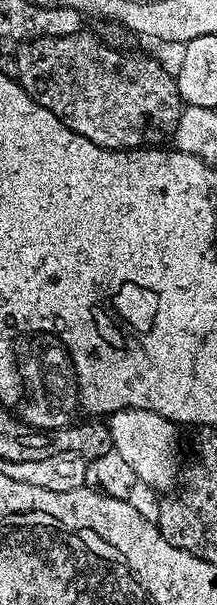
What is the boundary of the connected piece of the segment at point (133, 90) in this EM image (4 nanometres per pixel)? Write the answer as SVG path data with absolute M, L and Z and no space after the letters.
M41 36L27 40L18 52L16 79L27 94L44 110L56 114L68 130L88 138L96 146L115 150L129 150L143 146L158 146L169 141L176 130L176 122L184 107L178 92L175 73L158 60L146 56L129 56L101 44L94 36Z

